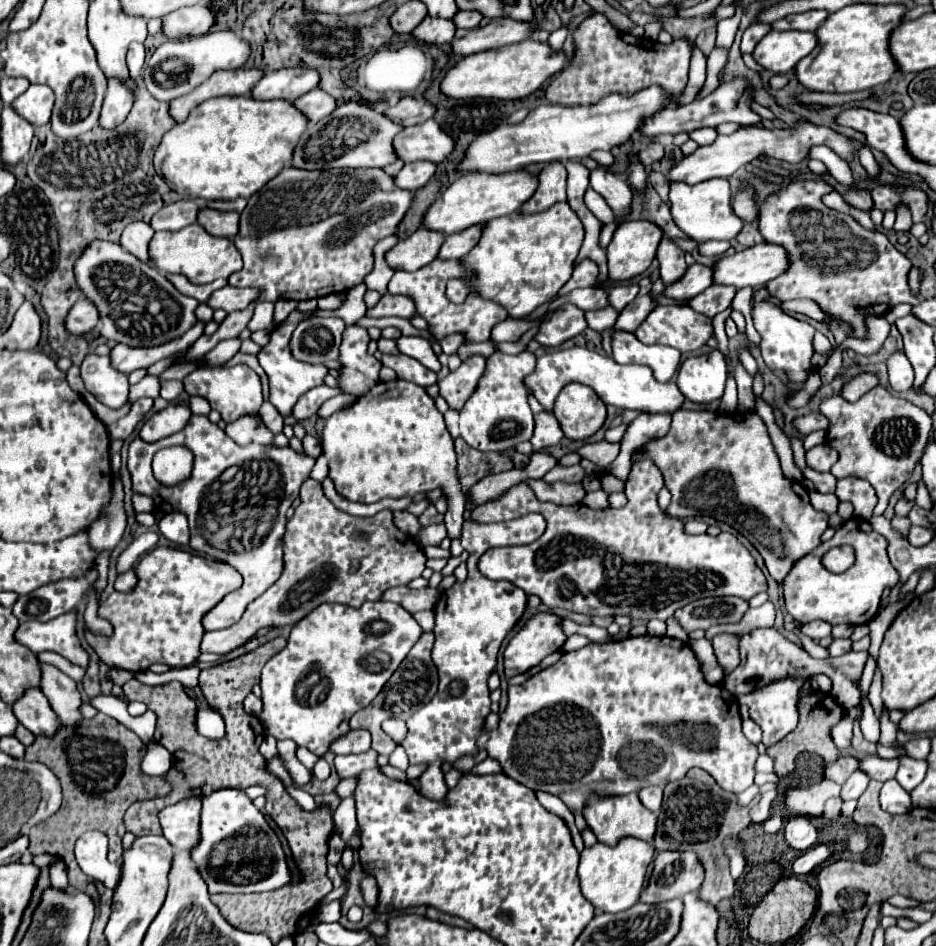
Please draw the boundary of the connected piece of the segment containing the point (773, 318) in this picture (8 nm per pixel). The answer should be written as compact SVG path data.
M771 301L755 303L751 315L753 315L753 323L755 323L757 333L761 335L759 349L761 349L765 365L769 369L773 369L773 371L783 371L791 385L805 383L807 375L813 371L811 357L813 357L813 333L815 333L815 327L811 327L809 323L797 321L795 317L783 313Z

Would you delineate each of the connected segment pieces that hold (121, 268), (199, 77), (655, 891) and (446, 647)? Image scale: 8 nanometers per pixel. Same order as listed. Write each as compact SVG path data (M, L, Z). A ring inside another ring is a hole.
M93 239L73 265L77 287L99 311L99 335L129 347L157 347L179 339L197 323L197 299L181 295L165 275L149 263L141 263L119 243Z
M215 31L215 33L207 33L203 37L189 37L189 39L181 39L181 41L167 41L163 45L159 45L155 49L155 53L151 55L151 61L149 61L149 69L145 71L143 75L143 83L147 83L147 89L149 93L155 97L155 99L161 99L165 103L189 93L191 89L195 89L197 85L201 85L213 71L217 69L237 69L241 67L249 57L249 43L243 41L239 35L235 35L233 31ZM167 59L181 59L189 71L187 71L187 77L185 81L181 81L179 85L175 87L159 87L157 81L153 79L153 67L159 67L163 61Z
M663 851L655 857L651 877L641 891L641 903L663 903L679 899L701 887L703 867L695 853Z
M533 513L533 515L525 515L521 519L513 519L513 521L503 521L503 523L487 523L487 525L479 525L479 523L465 523L463 525L463 535L461 535L461 545L463 549L469 553L467 559L468 575L465 583L455 583L451 589L443 591L437 605L435 605L435 647L433 647L433 663L439 671L439 691L437 695L421 709L417 711L413 717L409 717L407 721L407 737L403 741L403 747L409 755L409 763L411 765L425 765L423 775L419 777L421 783L421 793L427 799L433 801L441 801L447 795L447 785L443 781L443 771L441 765L443 763L455 763L457 759L465 757L465 755L477 755L481 749L487 745L490 732L483 731L485 727L485 717L489 715L489 707L491 707L491 691L487 687L487 679L491 675L491 671L497 665L497 653L499 647L503 643L503 639L507 637L509 631L513 631L515 623L523 617L523 611L527 607L527 593L521 591L519 587L513 587L511 583L505 581L497 581L493 583L491 579L485 579L479 573L477 564L478 560L489 549L489 547L502 547L512 545L525 545L532 543L538 539L545 531L546 521L541 515Z

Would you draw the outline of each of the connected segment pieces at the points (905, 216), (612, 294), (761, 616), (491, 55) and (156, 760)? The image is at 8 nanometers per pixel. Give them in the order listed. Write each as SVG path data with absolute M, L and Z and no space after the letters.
M901 205L897 209L897 217L899 217L899 223L895 223L895 229L897 231L909 231L909 227L911 227L911 213L909 213L909 209L905 205Z
M635 283L633 285L615 285L615 287L603 285L603 289L609 293L609 301L611 301L611 307L615 311L623 311L625 305L631 303L639 291L639 287Z
M767 601L765 605L761 605L761 607L757 607L757 609L749 609L745 615L743 615L743 619L741 619L741 623L727 623L727 625L713 625L713 627L709 627L707 629L707 639L711 639L713 635L717 635L717 633L721 633L721 631L729 631L729 633L743 633L743 631L753 631L755 627L767 627L769 625L769 621L773 621L775 619L775 607L773 607L773 603L771 601Z
M525 39L509 47L497 47L463 57L445 73L439 91L451 99L521 99L539 89L545 79L561 71L565 65L567 59L561 51L553 51L547 43Z
M159 743L147 745L147 753L143 755L141 761L141 769L147 775L165 775L165 771L169 771L171 765L173 765L173 757L167 749L163 749Z

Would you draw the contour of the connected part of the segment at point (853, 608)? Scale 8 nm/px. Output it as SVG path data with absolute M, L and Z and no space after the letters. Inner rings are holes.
M851 517L835 531L833 539L821 543L809 555L797 559L793 571L789 571L789 575L783 579L785 607L801 625L813 619L825 619L831 625L863 625L875 617L883 589L893 587L897 583L897 577L899 575L887 557L887 541L879 533L875 533L865 519ZM837 545L851 545L855 549L855 565L839 575L827 571L821 563L825 551Z

